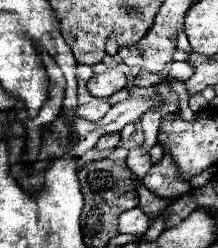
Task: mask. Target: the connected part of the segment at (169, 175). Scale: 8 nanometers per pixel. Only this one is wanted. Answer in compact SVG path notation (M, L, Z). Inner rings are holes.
M163 156L161 162L157 162L147 176L143 178L143 184L161 200L177 200L179 196L187 194L191 190L189 182L177 178L177 168L175 162L169 156Z

